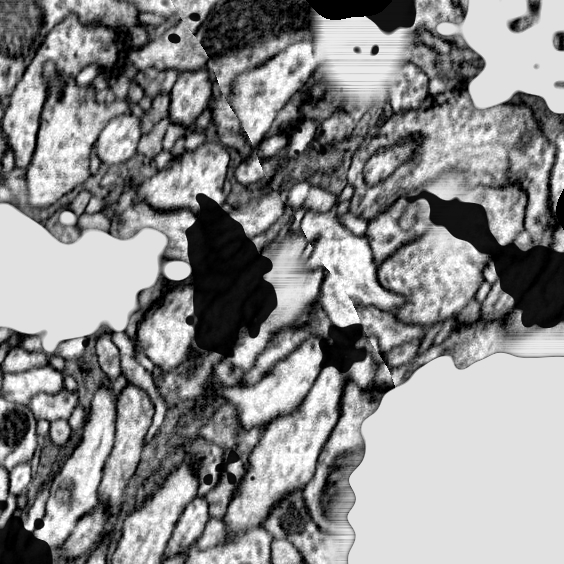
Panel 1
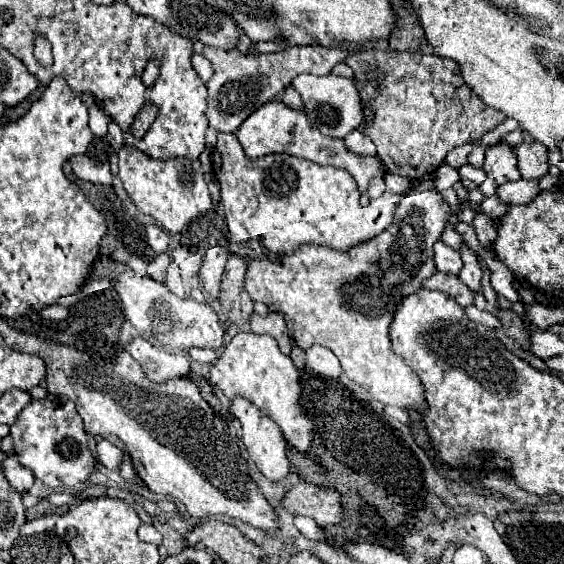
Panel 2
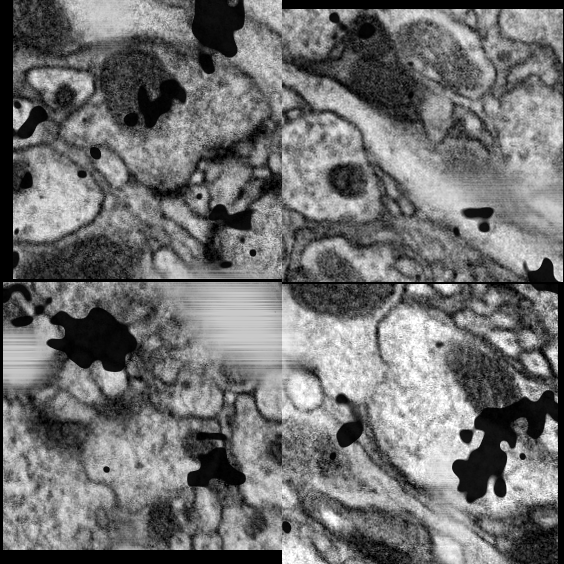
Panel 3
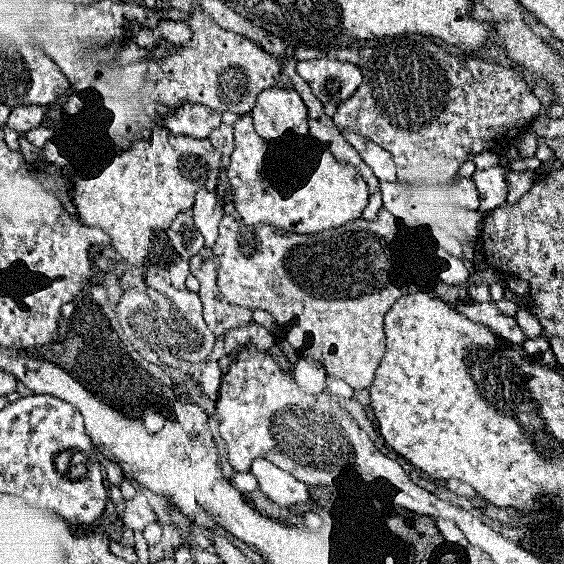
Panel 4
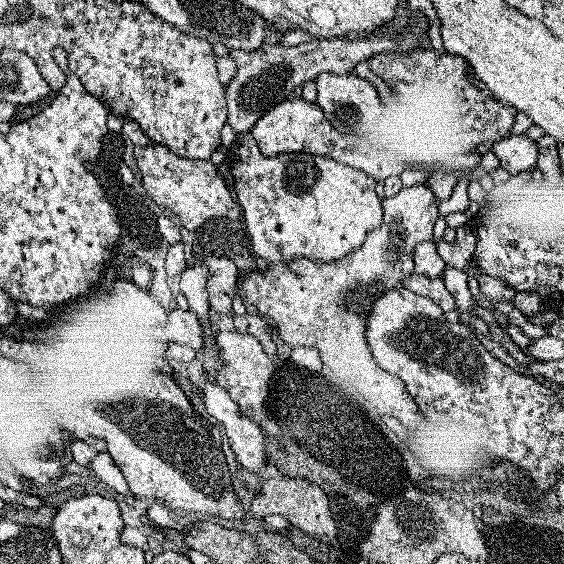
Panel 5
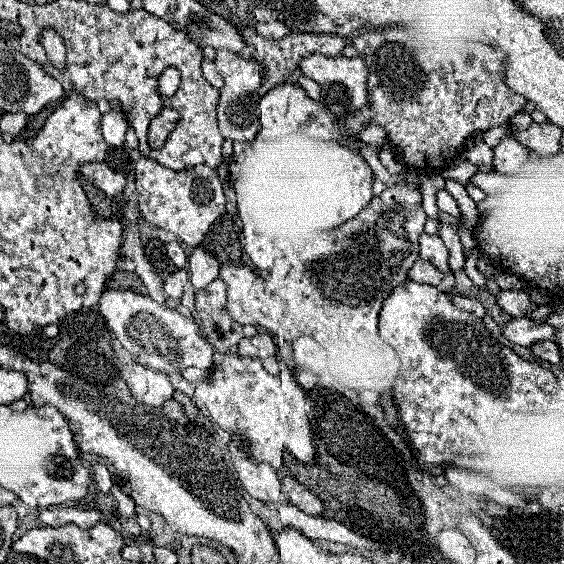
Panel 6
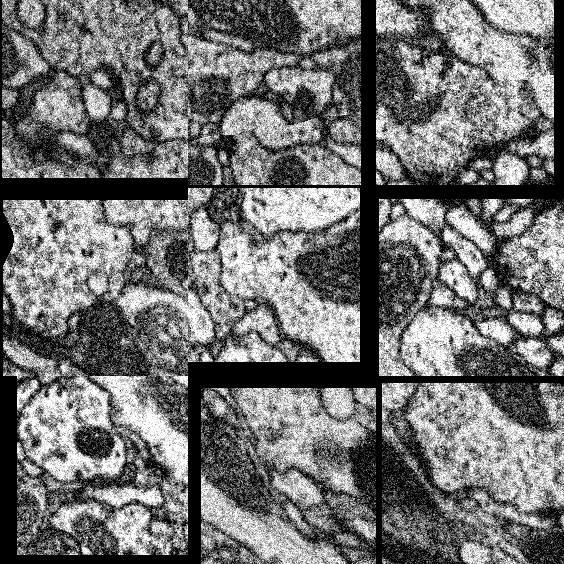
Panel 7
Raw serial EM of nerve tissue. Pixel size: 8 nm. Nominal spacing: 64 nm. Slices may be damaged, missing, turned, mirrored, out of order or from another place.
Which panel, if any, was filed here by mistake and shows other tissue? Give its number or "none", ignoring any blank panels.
1

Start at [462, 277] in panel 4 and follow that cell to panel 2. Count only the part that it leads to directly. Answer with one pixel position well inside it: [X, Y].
[447, 260]

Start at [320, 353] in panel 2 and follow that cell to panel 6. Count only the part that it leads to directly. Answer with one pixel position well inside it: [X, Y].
[307, 352]

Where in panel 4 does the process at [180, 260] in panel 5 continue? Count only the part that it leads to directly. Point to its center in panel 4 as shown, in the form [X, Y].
[180, 269]

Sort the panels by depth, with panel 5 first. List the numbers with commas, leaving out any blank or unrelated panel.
5, 2, 6, 7, 3, 4

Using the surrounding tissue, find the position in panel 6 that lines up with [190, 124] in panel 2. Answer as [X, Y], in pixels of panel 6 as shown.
[207, 135]

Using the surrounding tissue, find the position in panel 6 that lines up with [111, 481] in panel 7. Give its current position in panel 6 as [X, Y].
[80, 506]

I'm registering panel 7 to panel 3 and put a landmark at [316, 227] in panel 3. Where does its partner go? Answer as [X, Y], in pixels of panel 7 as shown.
[67, 490]

